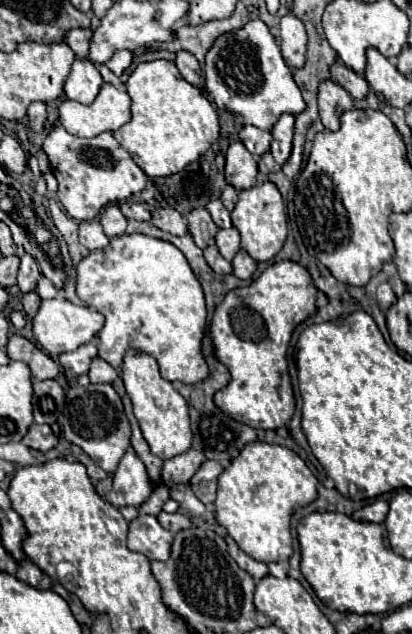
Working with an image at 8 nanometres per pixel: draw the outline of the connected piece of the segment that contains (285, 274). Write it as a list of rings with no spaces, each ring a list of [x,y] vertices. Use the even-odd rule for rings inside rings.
[[[283,260],[271,264],[249,288],[231,290],[223,302],[217,304],[209,336],[215,358],[231,372],[231,382],[215,394],[215,406],[223,414],[263,430],[279,428],[291,420],[295,400],[288,375],[287,350],[293,328],[315,314],[315,296],[317,288],[309,272],[297,262]],[[231,312],[235,312],[235,324]]]

